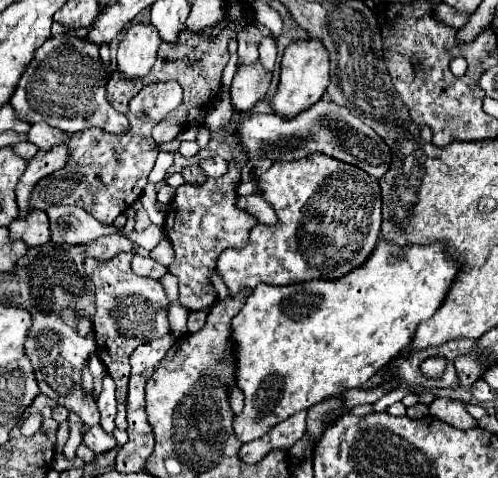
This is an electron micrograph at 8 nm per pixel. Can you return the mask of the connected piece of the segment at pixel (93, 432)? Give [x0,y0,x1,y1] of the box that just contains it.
[82,425,116,455]

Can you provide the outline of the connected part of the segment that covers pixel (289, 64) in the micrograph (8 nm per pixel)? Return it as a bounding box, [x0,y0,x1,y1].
[270,41,330,119]

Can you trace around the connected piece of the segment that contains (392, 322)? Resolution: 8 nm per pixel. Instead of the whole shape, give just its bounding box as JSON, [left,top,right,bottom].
[232,239,458,443]

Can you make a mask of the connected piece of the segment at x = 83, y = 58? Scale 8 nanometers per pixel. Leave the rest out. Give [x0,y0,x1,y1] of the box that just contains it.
[10,37,130,135]

